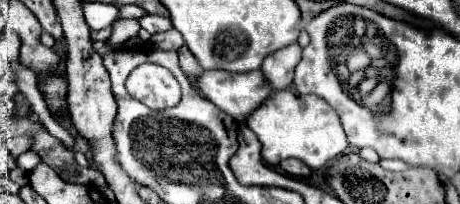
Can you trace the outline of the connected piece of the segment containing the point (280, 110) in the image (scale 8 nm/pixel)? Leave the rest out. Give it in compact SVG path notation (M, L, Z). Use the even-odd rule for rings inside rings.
M290 89L276 91L274 97L264 103L264 107L248 117L246 125L262 143L262 159L272 167L280 165L284 159L296 157L310 169L320 169L348 147L346 133L342 131L336 111L316 95L296 95Z

